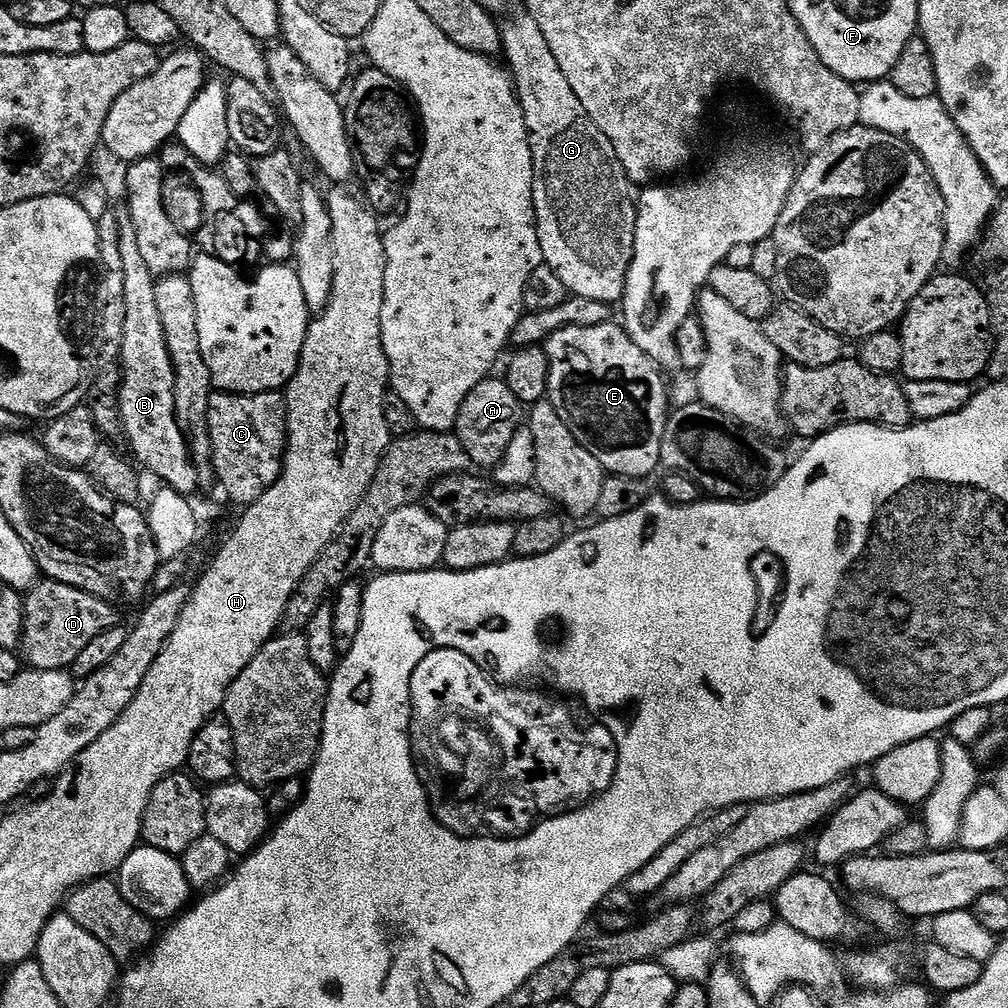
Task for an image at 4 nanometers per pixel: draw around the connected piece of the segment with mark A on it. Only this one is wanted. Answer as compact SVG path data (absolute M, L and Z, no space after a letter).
M489 378L470 390L466 402L462 402L462 410L458 410L454 434L462 442L469 461L475 467L477 464L480 468L495 469L502 454L506 454L506 446L510 446L510 438L514 438L514 434L522 426L520 411L520 400L514 398L514 390L510 390L503 379Z

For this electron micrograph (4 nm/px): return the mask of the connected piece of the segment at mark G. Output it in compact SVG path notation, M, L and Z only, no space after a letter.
M526 10L519 11L500 24L500 42L502 56L508 59L506 68L512 77L516 97L520 99L522 118L528 131L534 170L532 197L542 258L544 264L562 278L562 286L566 286L571 295L615 305L624 299L626 278L634 258L638 207L634 192L632 196L634 185L626 170L622 170L622 162L618 162L618 154L614 154L610 138L594 126L594 118L586 114L582 102L578 102L578 94L574 94L570 82L566 82L566 74L562 74L558 66L558 58L554 58L550 42L546 42L542 30L538 30L538 22L534 22Z

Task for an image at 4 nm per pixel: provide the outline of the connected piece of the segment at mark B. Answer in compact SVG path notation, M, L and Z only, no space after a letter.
M127 214L120 216L120 249L126 290L126 324L123 327L119 390L122 432L125 437L128 435L135 463L145 473L153 472L161 480L161 485L176 492L191 494L200 488L200 479L196 465L192 463L188 437L176 417L176 367L170 358L166 333L162 330L162 317L158 315L154 298L157 277L150 274L142 253L138 251L138 234L134 234L134 222Z

